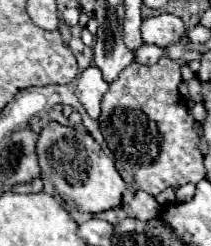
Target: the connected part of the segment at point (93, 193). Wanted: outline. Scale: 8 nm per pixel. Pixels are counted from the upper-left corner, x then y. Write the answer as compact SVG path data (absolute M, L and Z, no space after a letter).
M49 123L39 133L37 143L41 173L53 183L61 199L83 213L103 213L121 205L127 191L125 181L117 173L113 161L103 153L99 143L87 133L59 123Z

